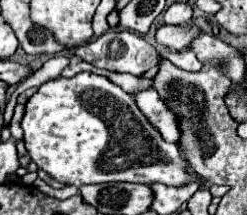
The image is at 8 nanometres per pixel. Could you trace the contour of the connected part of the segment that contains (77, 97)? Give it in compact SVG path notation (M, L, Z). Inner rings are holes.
M80 72L72 78L56 78L56 80L50 80L50 82L44 82L36 94L32 94L26 102L26 112L24 112L24 118L20 122L22 130L24 130L24 146L28 150L28 156L30 160L40 168L44 170L48 176L52 176L56 182L60 182L62 186L86 186L86 184L106 184L106 182L138 182L138 184L156 184L156 182L162 182L166 186L184 186L184 184L190 184L194 180L202 180L198 174L190 174L188 172L188 162L182 158L180 150L176 144L166 144L166 140L162 138L162 134L158 132L158 128L154 128L146 116L136 108L136 102L134 102L134 96L124 92L122 88L118 88L114 82L110 82L106 76L98 76L98 74L92 74L92 72Z

